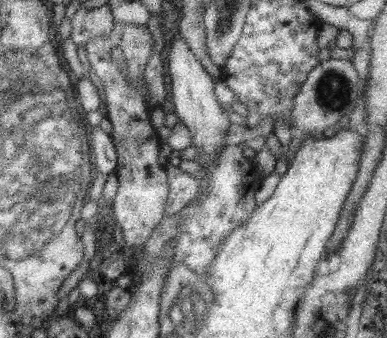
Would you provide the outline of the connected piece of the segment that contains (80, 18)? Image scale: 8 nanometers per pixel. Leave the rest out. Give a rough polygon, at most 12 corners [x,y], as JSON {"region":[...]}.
{"region":[[108,4],[80,8],[71,18],[76,46],[107,36],[114,18]]}

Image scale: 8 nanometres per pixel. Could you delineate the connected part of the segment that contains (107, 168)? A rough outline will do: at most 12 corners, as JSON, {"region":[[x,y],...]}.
{"region":[[90,126],[90,163],[98,172],[116,172],[116,145],[100,126]]}

